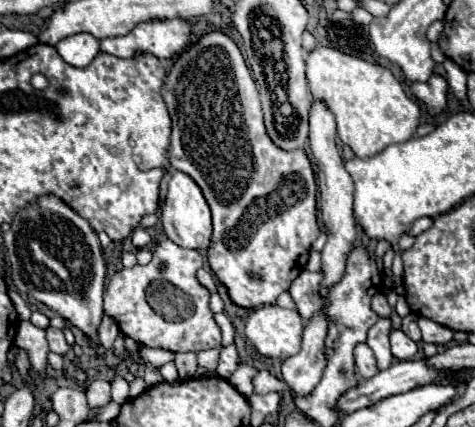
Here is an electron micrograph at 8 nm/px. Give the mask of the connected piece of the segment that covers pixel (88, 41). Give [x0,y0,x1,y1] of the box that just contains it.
[56,33,100,67]

